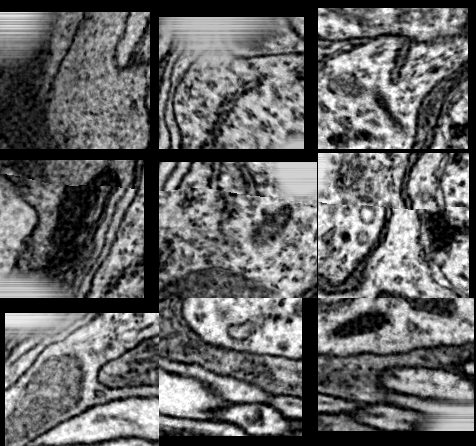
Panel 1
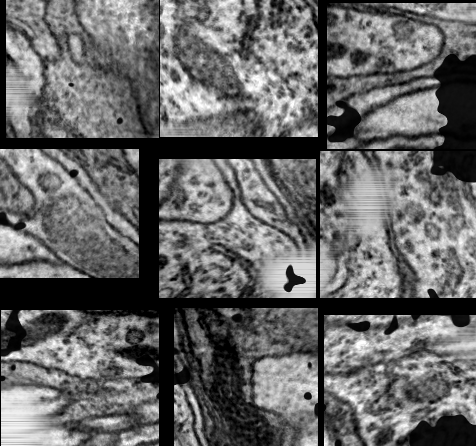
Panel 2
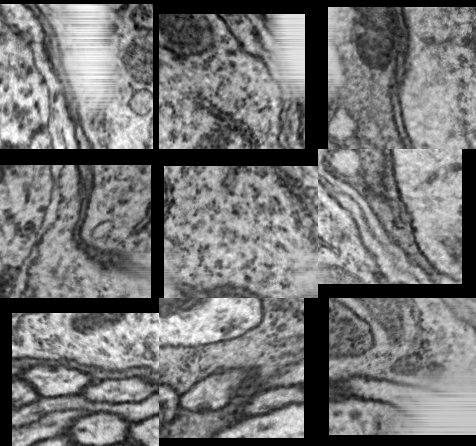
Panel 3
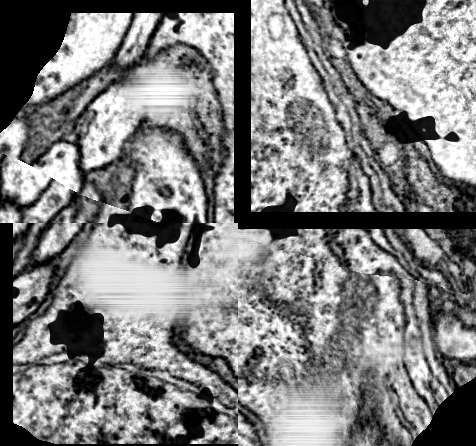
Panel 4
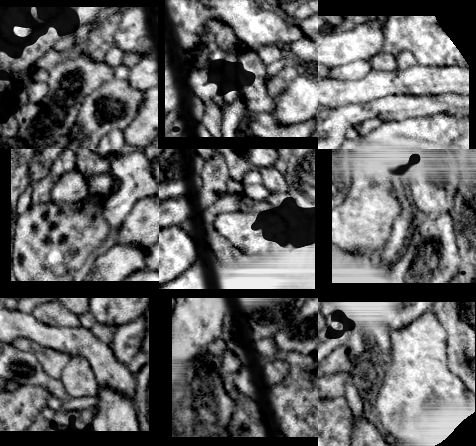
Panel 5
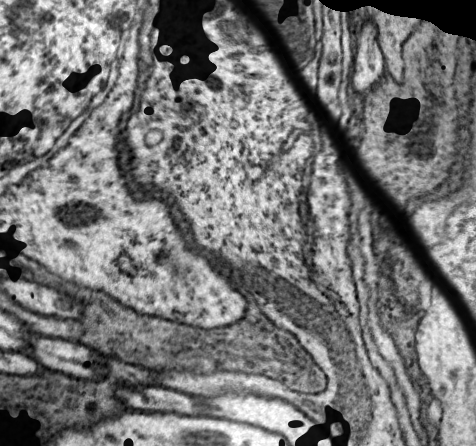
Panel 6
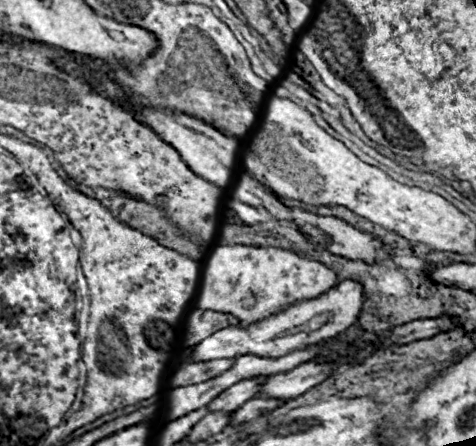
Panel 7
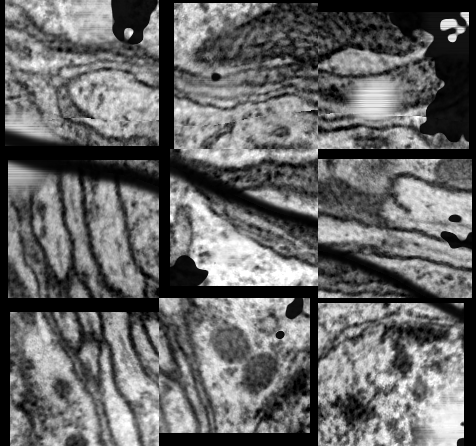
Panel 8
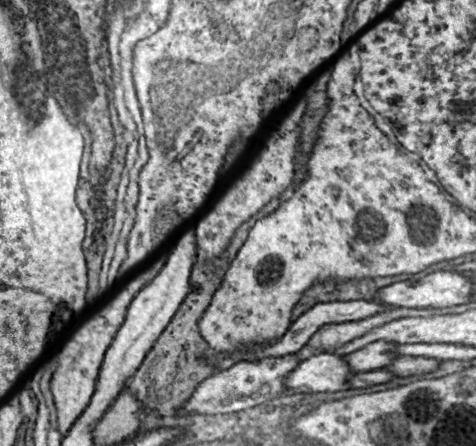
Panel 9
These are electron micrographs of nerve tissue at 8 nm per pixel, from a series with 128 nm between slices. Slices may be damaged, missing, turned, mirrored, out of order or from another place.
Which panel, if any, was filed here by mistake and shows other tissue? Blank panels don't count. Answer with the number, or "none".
5

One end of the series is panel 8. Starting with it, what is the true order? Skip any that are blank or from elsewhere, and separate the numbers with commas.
8, 7, 9, 4, 3, 6, 1, 2

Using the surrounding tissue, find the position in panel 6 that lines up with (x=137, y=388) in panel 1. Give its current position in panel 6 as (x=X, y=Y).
(x=288, y=386)

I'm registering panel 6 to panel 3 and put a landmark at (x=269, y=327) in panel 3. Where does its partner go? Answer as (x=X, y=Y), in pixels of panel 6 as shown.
(x=252, y=335)

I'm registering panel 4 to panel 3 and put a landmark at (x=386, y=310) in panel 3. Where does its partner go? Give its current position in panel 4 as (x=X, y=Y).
(x=223, y=67)

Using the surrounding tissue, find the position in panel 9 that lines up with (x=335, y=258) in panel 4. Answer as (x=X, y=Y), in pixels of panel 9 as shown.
(x=192, y=165)

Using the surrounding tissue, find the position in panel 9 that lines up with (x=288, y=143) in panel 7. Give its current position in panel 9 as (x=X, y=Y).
(x=150, y=235)

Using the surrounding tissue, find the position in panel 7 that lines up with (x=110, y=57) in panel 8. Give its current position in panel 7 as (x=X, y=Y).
(x=450, y=187)

